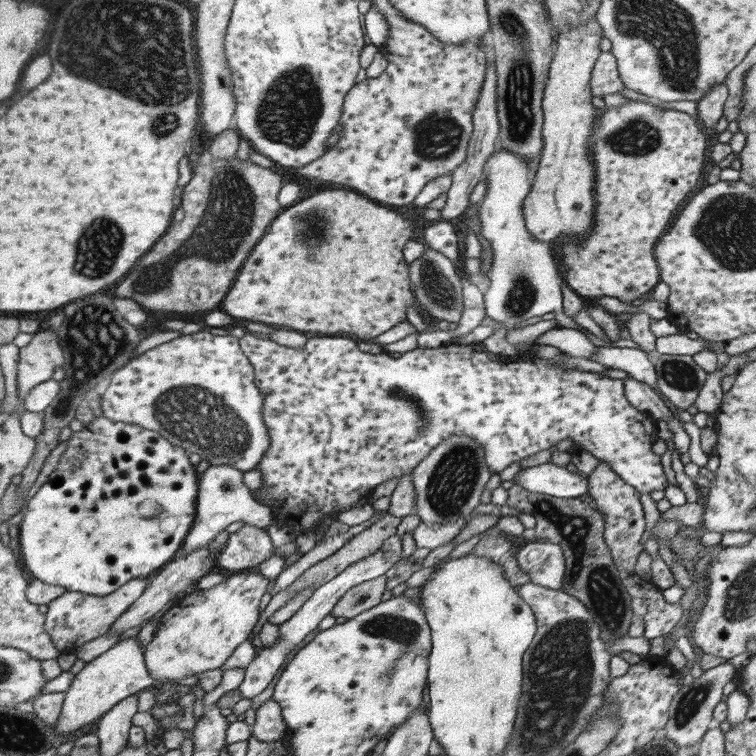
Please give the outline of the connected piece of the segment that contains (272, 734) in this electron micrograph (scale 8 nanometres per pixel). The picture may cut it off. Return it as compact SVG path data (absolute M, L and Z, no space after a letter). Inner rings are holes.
M273 699L266 700L256 710L255 722L250 729L252 730L252 736L261 742L280 741L287 731L280 704Z

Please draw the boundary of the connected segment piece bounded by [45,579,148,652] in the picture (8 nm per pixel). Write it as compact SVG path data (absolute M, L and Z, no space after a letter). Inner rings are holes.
M132 579L118 590L101 597L83 592L66 591L62 596L47 604L45 631L51 636L52 642L60 652L71 646L79 648L85 642L109 632L112 623L128 610L128 607L139 598L147 586L147 579Z

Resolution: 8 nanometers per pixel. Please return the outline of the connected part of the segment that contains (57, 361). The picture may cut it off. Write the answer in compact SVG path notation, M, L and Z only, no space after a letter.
M41 331L33 334L33 338L28 346L19 350L19 363L17 383L19 390L19 397L25 404L26 395L38 384L46 382L53 378L55 370L64 364L64 354L60 350L59 338L57 335L49 334L49 331Z

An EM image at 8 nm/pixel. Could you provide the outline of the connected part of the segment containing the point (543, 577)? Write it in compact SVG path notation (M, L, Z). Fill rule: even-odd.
M531 540L514 557L521 571L529 574L532 583L554 590L562 590L565 579L565 556L559 544Z

